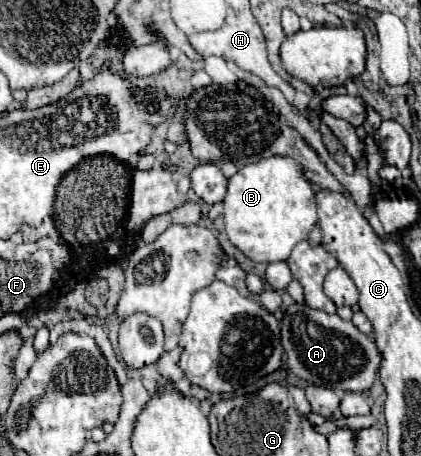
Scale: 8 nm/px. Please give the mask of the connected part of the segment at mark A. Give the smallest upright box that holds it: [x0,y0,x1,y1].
[280,303,380,391]

